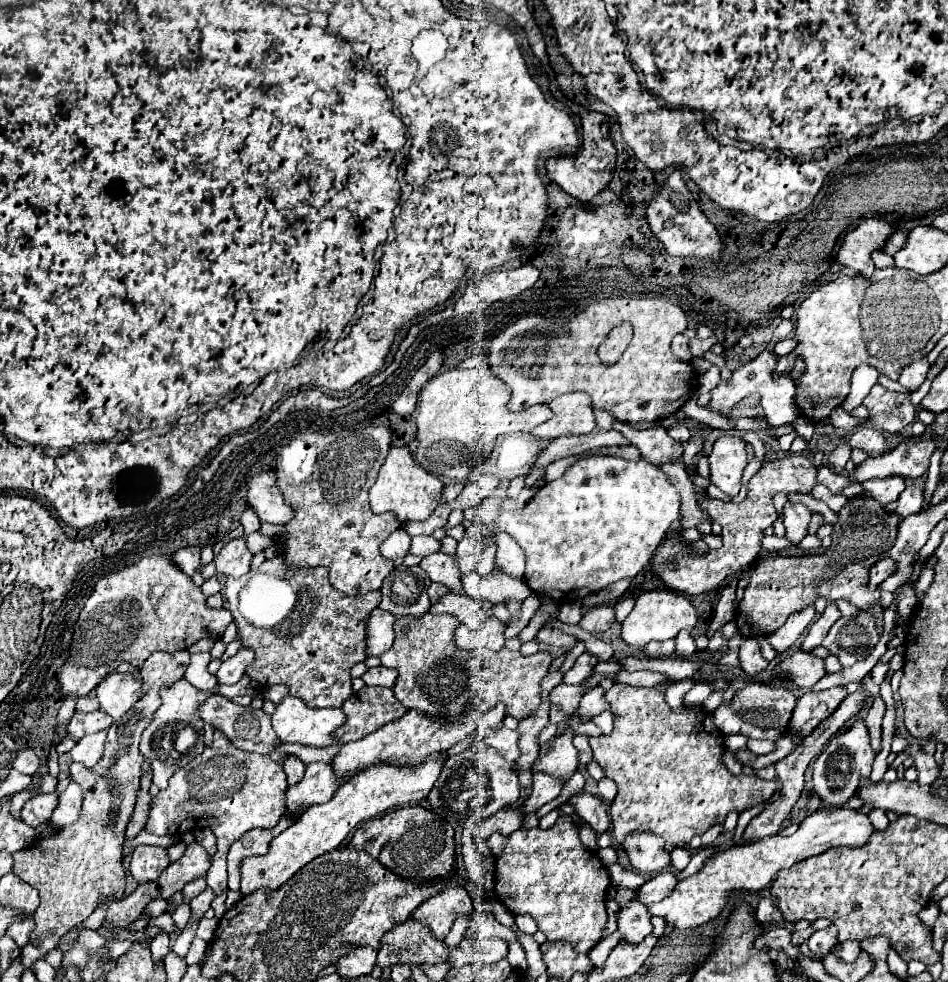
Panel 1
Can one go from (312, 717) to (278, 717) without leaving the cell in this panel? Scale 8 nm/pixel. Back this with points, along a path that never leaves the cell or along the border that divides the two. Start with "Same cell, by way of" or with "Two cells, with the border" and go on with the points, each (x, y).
Same cell, by way of (293, 724)

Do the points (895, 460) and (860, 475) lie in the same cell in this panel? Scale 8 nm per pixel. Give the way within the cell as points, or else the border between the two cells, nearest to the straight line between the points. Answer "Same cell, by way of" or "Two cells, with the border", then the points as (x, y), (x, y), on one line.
Same cell, by way of (877, 467)

